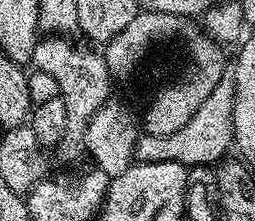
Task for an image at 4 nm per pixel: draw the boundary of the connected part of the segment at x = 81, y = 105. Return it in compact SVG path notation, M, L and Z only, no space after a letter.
M39 37L30 62L34 70L48 72L48 76L56 79L59 95L64 100L64 108L68 108L68 116L72 120L91 118L111 97L109 94L112 75L106 66L105 57L101 53L93 54L82 46L73 46L65 37Z

